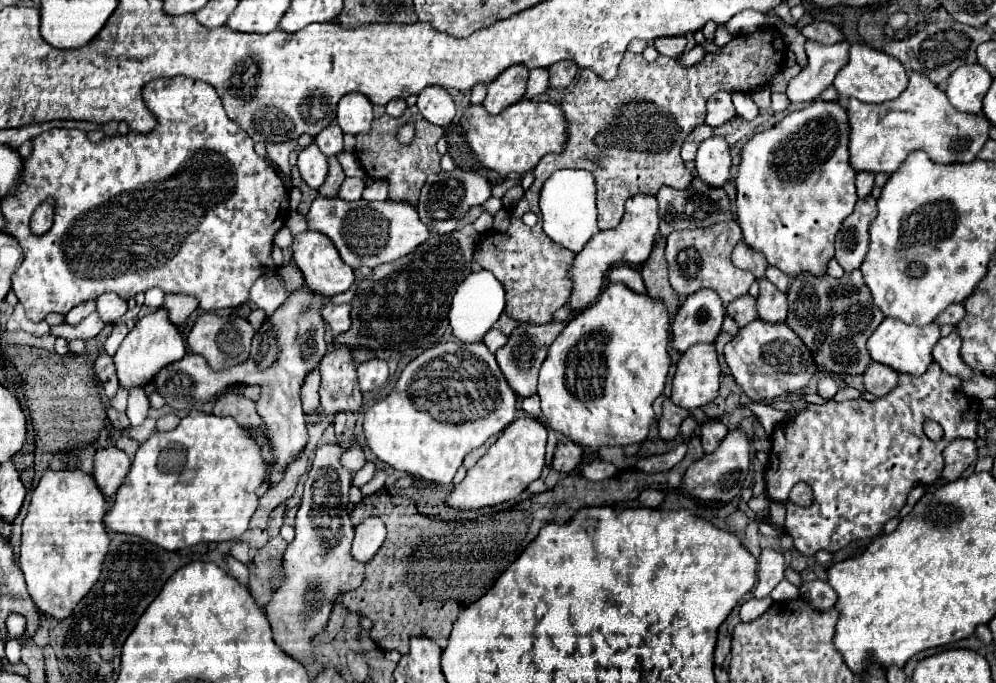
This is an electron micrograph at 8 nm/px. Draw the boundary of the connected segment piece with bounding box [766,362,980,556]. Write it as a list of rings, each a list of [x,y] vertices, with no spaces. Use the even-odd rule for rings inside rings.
[[[932,362],[928,366],[928,370],[922,374],[922,376],[910,376],[910,374],[902,374],[900,380],[898,380],[898,386],[882,396],[882,398],[876,398],[872,402],[864,400],[864,398],[856,398],[856,400],[842,400],[842,402],[836,402],[836,400],[828,400],[824,404],[810,404],[806,410],[798,412],[792,420],[784,422],[784,424],[778,424],[772,432],[772,450],[770,450],[770,462],[766,466],[766,492],[770,496],[770,500],[776,500],[776,502],[782,502],[786,506],[786,524],[784,524],[784,532],[790,534],[794,538],[794,546],[800,554],[804,556],[814,556],[818,550],[828,550],[828,552],[838,552],[840,548],[844,548],[846,544],[850,544],[852,540],[860,540],[860,538],[872,538],[872,536],[878,536],[884,528],[884,524],[888,520],[892,520],[894,516],[900,514],[902,506],[906,504],[906,498],[910,494],[910,490],[914,486],[928,486],[928,484],[934,484],[936,478],[938,478],[944,467],[944,460],[942,452],[952,440],[956,438],[970,438],[970,440],[976,440],[978,438],[978,412],[980,412],[980,400],[972,398],[972,396],[966,396],[964,390],[962,390],[962,378],[954,378],[946,372],[942,372],[942,368],[938,366],[938,362]],[[924,420],[936,420],[938,424],[942,424],[944,428],[944,438],[940,442],[932,442],[926,438],[926,434],[922,432],[922,424]],[[798,482],[806,482],[812,492],[814,492],[814,500],[808,508],[802,508],[802,506],[796,506],[790,502],[788,494],[792,490],[794,484]]]

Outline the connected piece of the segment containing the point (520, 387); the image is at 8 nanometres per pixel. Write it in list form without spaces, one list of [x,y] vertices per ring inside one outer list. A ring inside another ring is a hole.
[[[548,322],[542,326],[532,326],[532,324],[518,324],[514,328],[514,332],[508,336],[508,344],[504,348],[500,348],[496,352],[496,360],[498,366],[506,378],[506,382],[510,384],[510,388],[526,398],[536,394],[536,380],[538,380],[538,370],[548,354],[550,344],[556,340],[556,336],[560,334],[560,330],[566,326],[566,322]]]

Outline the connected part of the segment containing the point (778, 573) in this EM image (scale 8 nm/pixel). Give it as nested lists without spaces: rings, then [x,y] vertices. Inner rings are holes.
[[[764,548],[758,562],[758,584],[754,588],[754,596],[756,598],[768,596],[774,590],[774,586],[784,578],[784,570],[786,570],[784,556],[776,550]]]

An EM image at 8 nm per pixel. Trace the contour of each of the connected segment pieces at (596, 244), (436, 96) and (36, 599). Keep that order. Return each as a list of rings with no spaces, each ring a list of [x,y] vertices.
[[[636,194],[626,202],[626,214],[618,228],[598,232],[590,238],[590,242],[584,246],[580,254],[576,254],[572,266],[568,268],[568,278],[572,282],[572,294],[566,302],[570,312],[580,312],[586,306],[592,306],[592,302],[598,298],[598,294],[604,288],[604,282],[608,280],[608,272],[614,266],[626,264],[632,268],[640,268],[642,262],[650,256],[650,250],[654,246],[654,236],[658,232],[658,202],[654,196]]]
[[[428,86],[418,94],[416,102],[420,114],[436,124],[436,126],[448,126],[456,116],[456,106],[452,102],[452,96],[442,90],[440,86]]]
[[[48,470],[40,478],[22,522],[18,558],[28,594],[40,614],[58,622],[66,620],[66,616],[74,612],[74,606],[78,606],[78,602],[92,590],[94,582],[98,582],[110,544],[102,524],[106,508],[108,504],[102,492],[86,472]]]

